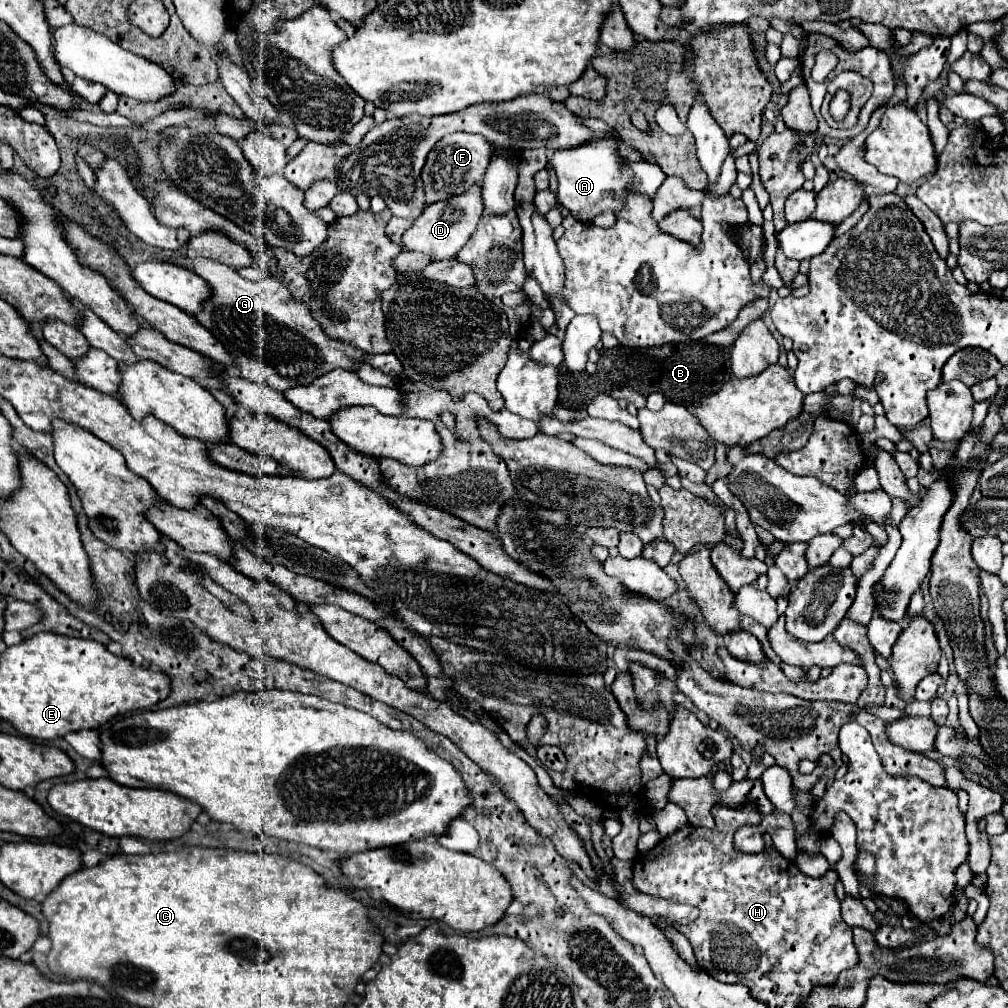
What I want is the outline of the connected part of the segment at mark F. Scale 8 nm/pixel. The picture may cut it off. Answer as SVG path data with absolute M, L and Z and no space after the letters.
M456 132L456 134L444 136L430 150L426 164L422 168L426 204L434 204L438 200L448 200L452 196L468 192L470 186L480 186L484 180L484 172L486 172L486 168L492 162L496 152L498 152L498 148L492 146L484 136L478 136L478 134Z

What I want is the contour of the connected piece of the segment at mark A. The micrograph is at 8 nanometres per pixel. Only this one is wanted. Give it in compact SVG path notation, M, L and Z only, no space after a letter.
M614 134L596 136L580 146L556 150L548 158L548 166L558 176L558 200L570 214L580 222L592 222L602 212L622 212L630 192L642 194L648 200L654 200L658 188L666 180L666 174L658 164L648 160L628 160L620 154L620 138Z

